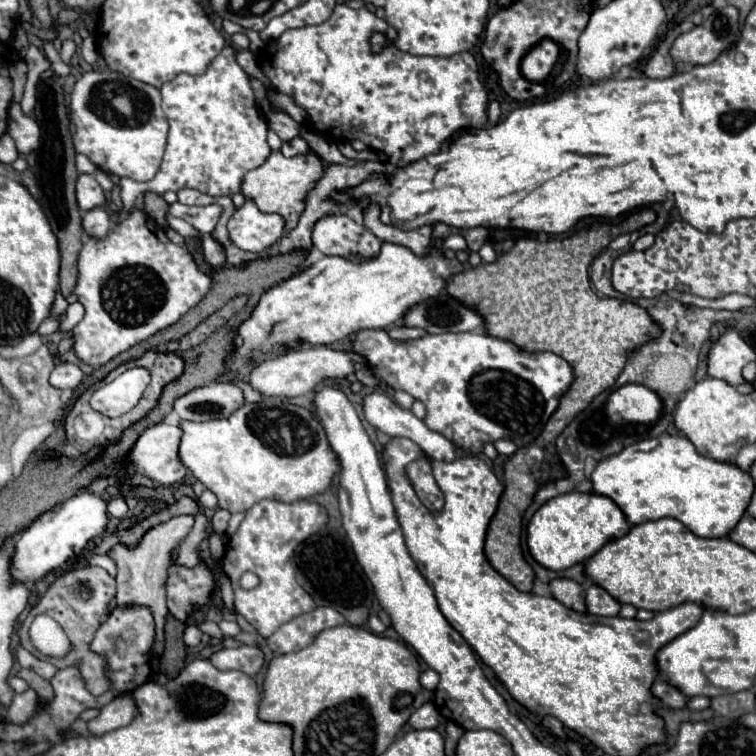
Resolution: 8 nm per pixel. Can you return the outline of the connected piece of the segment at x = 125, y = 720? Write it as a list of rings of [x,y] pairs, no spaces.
[[[117,696],[109,704],[105,704],[99,714],[87,722],[91,734],[107,734],[115,728],[127,726],[135,718],[135,702],[127,696]]]

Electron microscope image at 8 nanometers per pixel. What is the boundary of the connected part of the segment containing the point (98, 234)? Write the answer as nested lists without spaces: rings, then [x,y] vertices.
[[[93,208],[91,212],[83,214],[83,230],[91,238],[105,238],[111,228],[109,214],[103,208]]]

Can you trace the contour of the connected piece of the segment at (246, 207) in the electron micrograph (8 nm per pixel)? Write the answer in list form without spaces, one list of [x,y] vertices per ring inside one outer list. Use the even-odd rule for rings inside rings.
[[[249,198],[241,208],[237,208],[237,212],[229,220],[251,220],[251,222],[227,224],[233,244],[247,252],[263,252],[269,246],[273,246],[281,238],[285,226],[283,216],[261,212]]]

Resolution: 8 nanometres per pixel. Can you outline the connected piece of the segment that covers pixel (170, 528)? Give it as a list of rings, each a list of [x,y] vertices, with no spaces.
[[[177,516],[165,524],[151,528],[135,548],[127,548],[117,544],[109,556],[117,564],[117,604],[119,606],[145,606],[151,610],[155,620],[155,644],[151,648],[151,656],[159,656],[163,652],[163,624],[167,616],[165,606],[165,582],[167,582],[167,568],[171,566],[173,552],[181,546],[193,526],[193,516]]]

